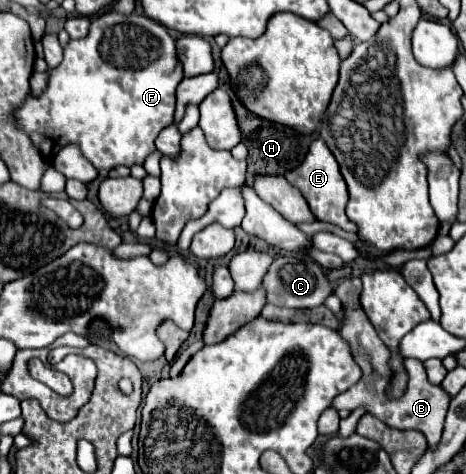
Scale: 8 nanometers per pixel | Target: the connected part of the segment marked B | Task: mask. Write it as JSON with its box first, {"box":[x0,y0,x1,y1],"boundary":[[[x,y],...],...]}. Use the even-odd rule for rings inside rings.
{"box":[319,343,449,447],"boundary":[[[349,343],[355,361],[359,363],[363,375],[355,387],[351,387],[345,393],[339,393],[331,407],[335,409],[327,409],[323,411],[323,415],[319,417],[319,433],[337,433],[339,429],[339,415],[337,411],[347,409],[347,411],[355,411],[359,407],[363,407],[367,413],[371,413],[375,417],[379,417],[383,423],[387,423],[393,429],[419,429],[421,433],[425,433],[429,447],[435,447],[441,439],[443,433],[443,423],[447,415],[449,407],[449,395],[439,387],[439,385],[431,385],[427,381],[423,363],[419,359],[405,359],[405,369],[409,373],[409,383],[405,389],[405,395],[401,399],[391,401],[383,391],[389,383],[389,375],[387,375],[387,359],[389,359],[389,351],[359,351],[359,347],[355,347],[355,343]]]}

